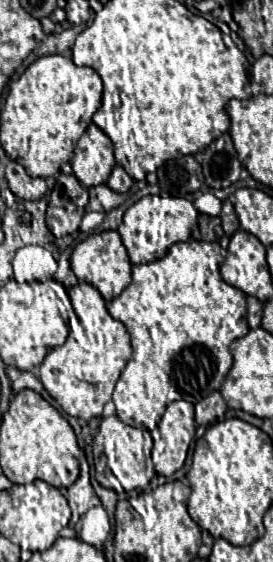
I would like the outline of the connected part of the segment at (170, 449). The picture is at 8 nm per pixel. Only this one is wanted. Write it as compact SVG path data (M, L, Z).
M177 400L167 406L163 418L150 432L153 439L151 457L158 475L171 476L183 466L195 428L197 424L191 402Z

